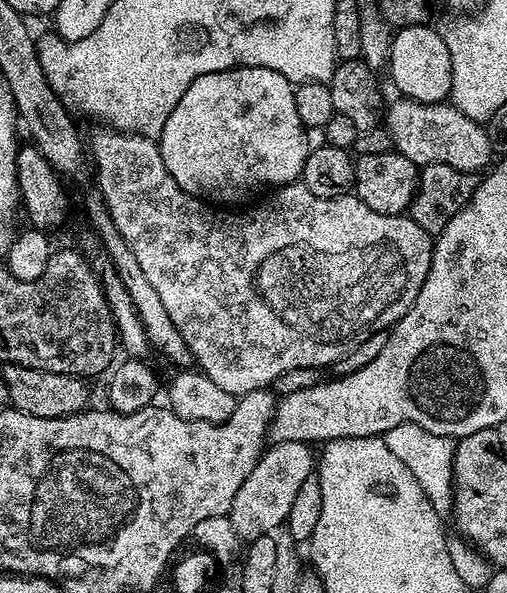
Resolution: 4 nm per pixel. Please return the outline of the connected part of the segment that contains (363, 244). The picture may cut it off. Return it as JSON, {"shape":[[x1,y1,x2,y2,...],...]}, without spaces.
{"shape":[[103,131,107,132,93,133,91,140,89,136,89,156,93,161,93,172,95,168,99,175,97,187,107,203,107,213,113,218,121,238,133,250,137,266,141,266,141,271,145,273,145,278,149,278,153,290,157,290,169,318,173,318,173,326,177,326,181,338,185,338,198,371,208,376,217,386,221,386,221,390,225,390,231,397,238,398,258,388,274,385,275,379,285,370,323,370,326,369,326,364,327,367,334,365,336,360,361,346,361,342,368,340,375,332,387,332,411,309,417,294,421,294,421,286,431,265,433,238,428,232,421,230,421,226,417,226,410,215,377,214,377,210,369,210,369,206,365,206,365,202,361,202,354,194,337,198,317,198,313,190,306,188,302,182,285,184,274,189,270,193,271,200,257,205,252,212,220,210,206,200,189,195,181,190,181,186,177,186,177,182,173,182,173,174,165,170,161,150,152,137,140,136,134,132]]}

